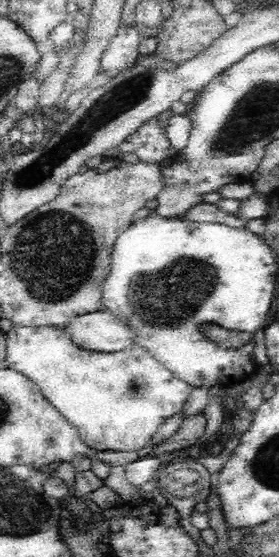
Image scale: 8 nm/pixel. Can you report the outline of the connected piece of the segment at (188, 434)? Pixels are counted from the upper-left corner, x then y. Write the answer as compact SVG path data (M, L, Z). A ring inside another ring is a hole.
M202 413L196 415L196 417L185 419L181 422L174 435L152 446L144 453L152 459L157 459L161 464L164 464L163 461L166 461L166 455L170 455L174 451L182 451L182 449L194 445L204 435L205 426L206 421Z

